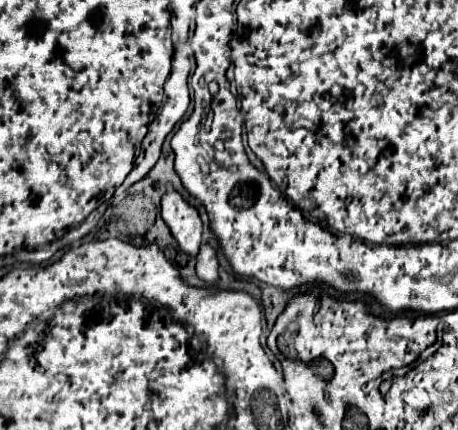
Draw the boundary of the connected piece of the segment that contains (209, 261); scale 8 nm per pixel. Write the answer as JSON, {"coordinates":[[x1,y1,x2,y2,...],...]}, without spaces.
{"coordinates":[[201,244,201,250,197,254,197,276,209,284,215,284,219,278,219,260,217,260,217,248,211,244]]}

